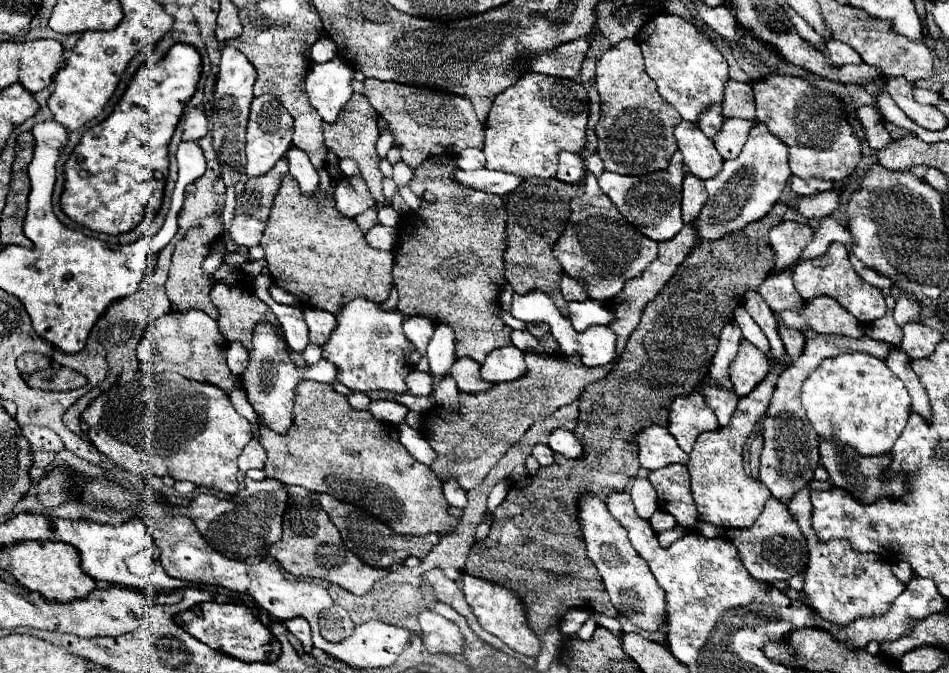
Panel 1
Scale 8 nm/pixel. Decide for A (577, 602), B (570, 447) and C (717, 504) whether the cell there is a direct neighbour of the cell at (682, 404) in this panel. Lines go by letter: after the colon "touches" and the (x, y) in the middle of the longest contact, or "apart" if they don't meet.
A: touches (672, 401)
B: apart
C: touches (698, 436)

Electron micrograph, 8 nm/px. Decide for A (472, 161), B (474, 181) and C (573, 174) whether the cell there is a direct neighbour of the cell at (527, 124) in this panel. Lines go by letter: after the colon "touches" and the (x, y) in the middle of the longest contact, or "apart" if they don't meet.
A: touches (485, 158)
B: touches (503, 172)
C: touches (557, 158)

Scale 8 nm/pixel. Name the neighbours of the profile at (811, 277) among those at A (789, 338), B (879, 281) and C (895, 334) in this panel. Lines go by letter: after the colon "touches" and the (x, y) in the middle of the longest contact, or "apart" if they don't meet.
A: apart
B: touches (862, 278)
C: touches (884, 313)

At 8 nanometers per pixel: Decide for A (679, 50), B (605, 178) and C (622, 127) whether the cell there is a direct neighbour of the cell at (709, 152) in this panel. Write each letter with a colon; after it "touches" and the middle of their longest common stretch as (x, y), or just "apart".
A: touches (689, 121)
B: touches (681, 155)
C: touches (674, 135)

